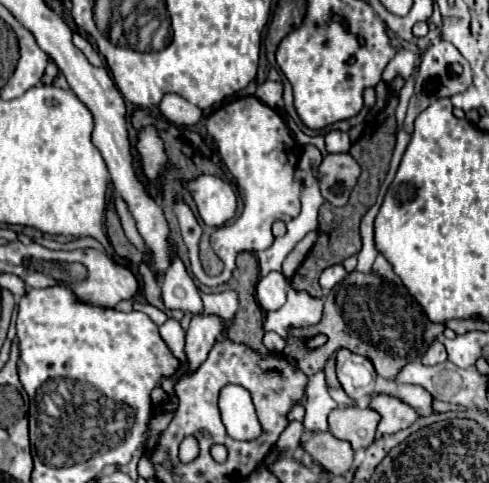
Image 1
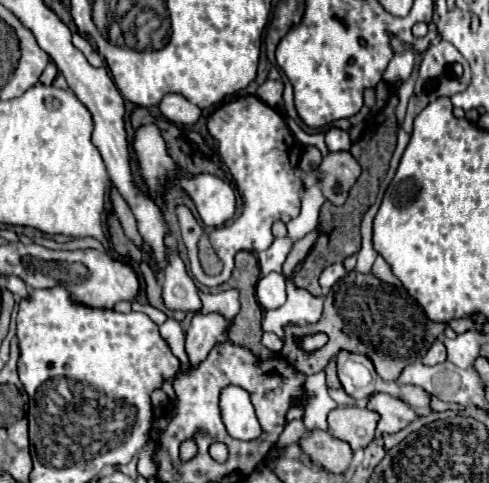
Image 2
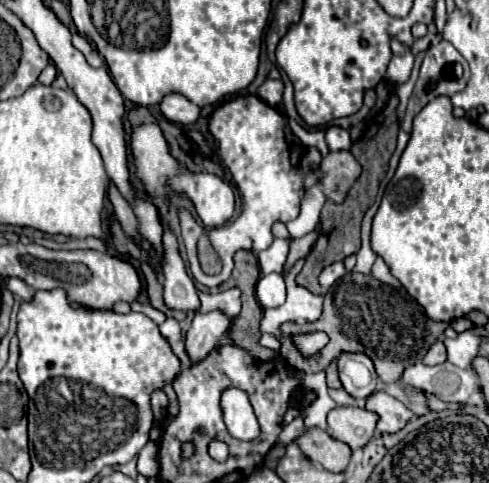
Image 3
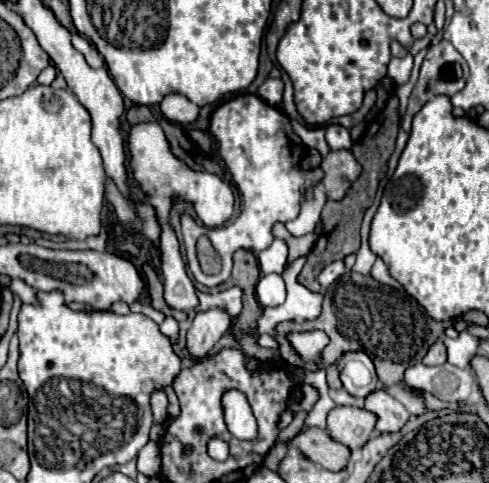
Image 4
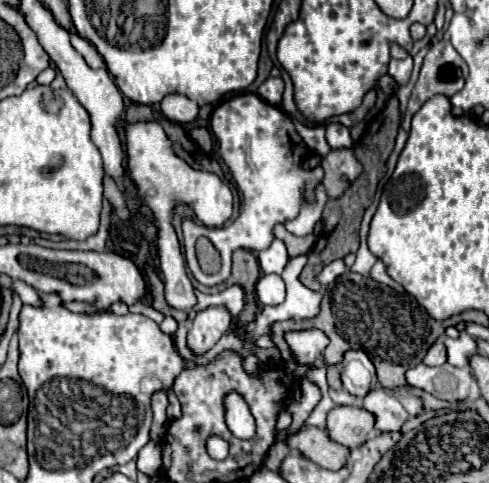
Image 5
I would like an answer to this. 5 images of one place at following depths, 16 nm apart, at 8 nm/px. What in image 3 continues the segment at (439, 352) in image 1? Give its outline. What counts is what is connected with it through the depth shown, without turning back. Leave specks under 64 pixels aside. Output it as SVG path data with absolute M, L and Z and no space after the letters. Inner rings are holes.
M438 340L438 342L434 342L432 346L430 346L430 350L428 350L428 354L424 356L424 360L422 360L426 366L436 366L436 364L444 364L446 362L446 348L444 348L444 344Z

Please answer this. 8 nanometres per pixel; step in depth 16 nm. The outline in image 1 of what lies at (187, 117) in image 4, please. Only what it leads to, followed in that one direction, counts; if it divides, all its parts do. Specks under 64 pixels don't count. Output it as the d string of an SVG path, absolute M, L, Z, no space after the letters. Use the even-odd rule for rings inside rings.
M166 94L160 102L160 112L176 126L194 126L202 116L200 108L178 94Z

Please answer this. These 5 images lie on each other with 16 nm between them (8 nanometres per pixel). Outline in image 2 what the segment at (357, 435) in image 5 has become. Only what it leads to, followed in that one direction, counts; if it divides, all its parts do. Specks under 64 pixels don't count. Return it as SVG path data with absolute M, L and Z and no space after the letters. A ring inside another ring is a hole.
M358 406L334 408L328 414L328 432L338 440L350 444L352 450L368 446L374 438L378 414L372 410L362 410Z

